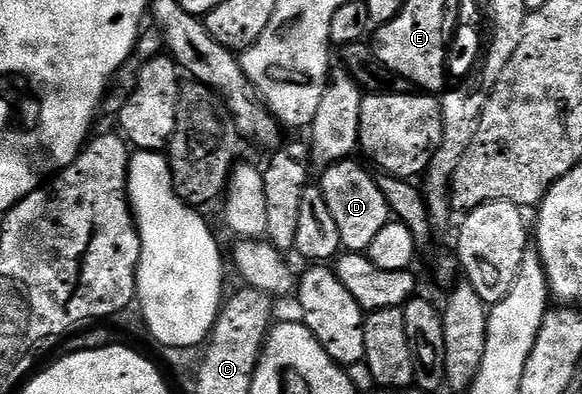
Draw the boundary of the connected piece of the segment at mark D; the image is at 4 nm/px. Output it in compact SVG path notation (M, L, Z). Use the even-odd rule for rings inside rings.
M352 158L342 159L324 168L320 172L319 186L323 201L327 201L327 209L331 209L335 229L339 229L342 248L349 253L365 253L375 239L375 233L391 222L391 212L378 180L373 180L359 164L353 162Z

